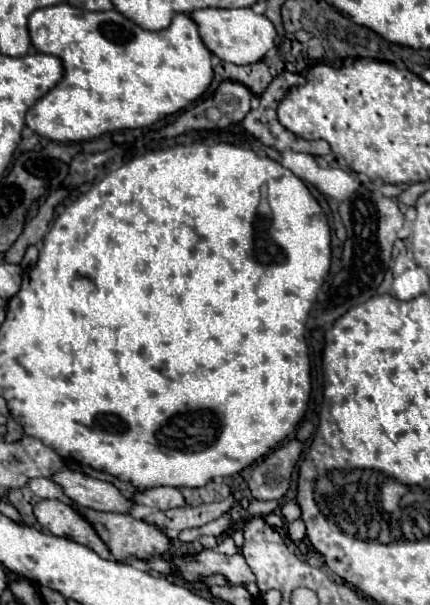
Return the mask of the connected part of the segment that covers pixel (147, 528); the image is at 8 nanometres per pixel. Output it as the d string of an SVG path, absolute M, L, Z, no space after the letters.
M85 510L85 518L93 524L101 540L109 546L111 554L119 562L129 560L149 560L155 556L163 556L171 548L171 540L165 532L161 532L157 526L147 524L145 520L135 520L131 514L115 514L115 512L97 512L97 510Z

